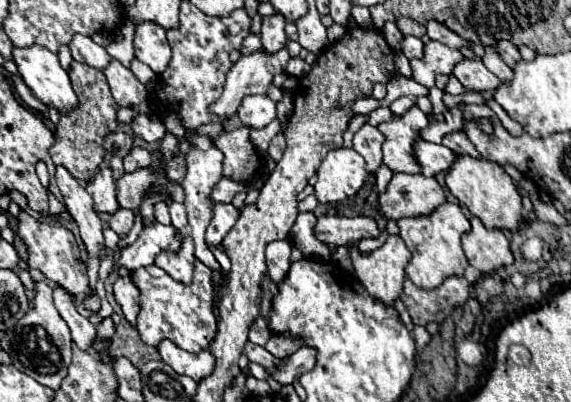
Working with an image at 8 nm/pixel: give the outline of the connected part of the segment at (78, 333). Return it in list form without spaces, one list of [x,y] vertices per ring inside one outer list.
[[[53,288],[53,290],[55,290],[53,294],[55,294],[55,300],[57,300],[57,310],[59,310],[61,318],[67,322],[73,342],[81,350],[87,350],[97,336],[95,326],[75,310],[73,300],[69,300],[69,296],[65,296],[65,292],[61,292],[61,288]]]

